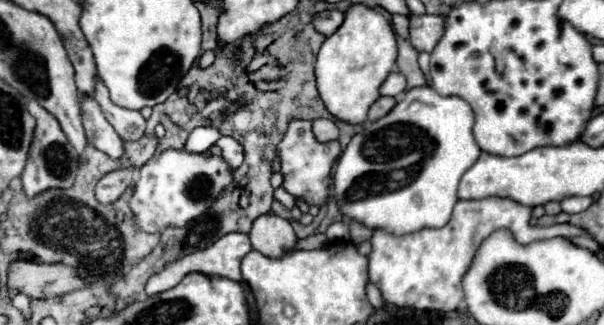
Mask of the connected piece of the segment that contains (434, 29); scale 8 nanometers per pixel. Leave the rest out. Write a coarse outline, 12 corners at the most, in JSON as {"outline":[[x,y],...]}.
{"outline":[[412,16],[410,42],[432,52],[444,34],[444,16]]}

